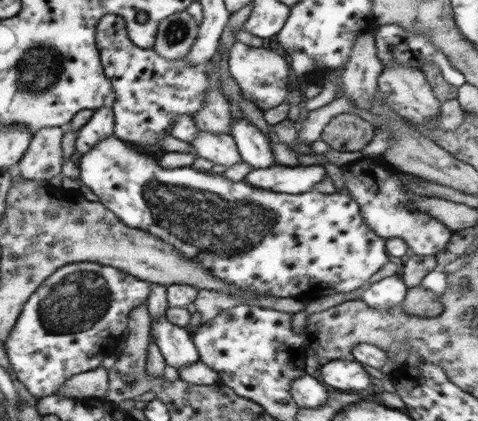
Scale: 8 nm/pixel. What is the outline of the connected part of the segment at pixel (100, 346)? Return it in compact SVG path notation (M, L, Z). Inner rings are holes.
M73 262L56 269L55 274L40 284L39 289L27 300L11 336L4 342L15 376L32 395L40 398L54 394L75 374L97 369L122 342L120 338L128 326L132 310L147 303L150 293L150 284L112 265Z

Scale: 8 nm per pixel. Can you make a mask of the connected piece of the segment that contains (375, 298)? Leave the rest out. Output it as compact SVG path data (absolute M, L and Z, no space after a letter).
M398 274L388 277L375 284L368 284L360 300L370 308L386 310L386 312L400 307L405 300L408 288Z

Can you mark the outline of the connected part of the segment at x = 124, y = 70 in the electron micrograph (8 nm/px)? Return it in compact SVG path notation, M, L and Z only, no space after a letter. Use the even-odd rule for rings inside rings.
M106 14L96 24L96 47L100 51L100 62L108 80L115 90L116 102L114 135L128 144L142 149L152 156L168 154L160 145L160 138L170 134L176 116L194 116L204 108L204 96L208 90L224 94L220 81L220 65L212 71L212 58L192 65L186 59L168 60L154 49L143 49L135 45L126 34L126 22L121 16Z

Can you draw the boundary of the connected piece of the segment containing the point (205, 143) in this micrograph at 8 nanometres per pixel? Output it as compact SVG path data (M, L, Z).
M198 130L196 140L192 140L190 145L197 150L199 157L210 160L214 165L231 167L243 162L239 146L231 134Z

